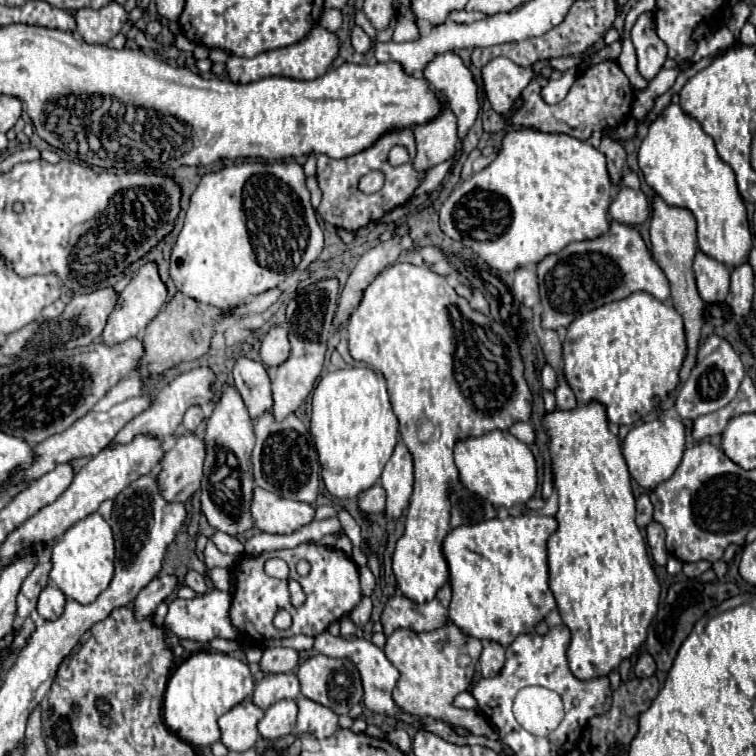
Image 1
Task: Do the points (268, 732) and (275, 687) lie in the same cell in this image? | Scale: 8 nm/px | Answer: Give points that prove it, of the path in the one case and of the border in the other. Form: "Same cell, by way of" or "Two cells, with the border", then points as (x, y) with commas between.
Two cells, with the border (264, 710), (267, 710), (269, 707), (271, 707), (271, 705), (274, 705), (275, 703), (282, 701), (283, 699), (296, 700)

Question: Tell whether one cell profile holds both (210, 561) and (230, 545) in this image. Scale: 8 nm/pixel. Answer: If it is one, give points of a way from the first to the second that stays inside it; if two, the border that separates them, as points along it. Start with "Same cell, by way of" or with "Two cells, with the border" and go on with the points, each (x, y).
Two cells, with the border (211, 538), (222, 553), (226, 553), (226, 555), (242, 554)

